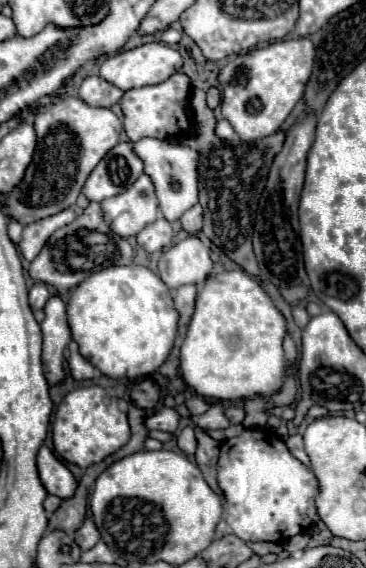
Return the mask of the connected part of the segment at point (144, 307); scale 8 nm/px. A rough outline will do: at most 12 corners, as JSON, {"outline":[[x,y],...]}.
{"outline":[[108,266],[68,300],[80,354],[110,378],[154,374],[178,330],[150,268]]}

